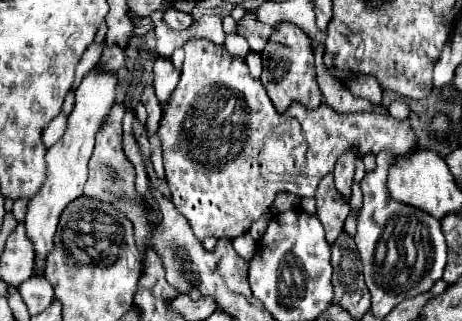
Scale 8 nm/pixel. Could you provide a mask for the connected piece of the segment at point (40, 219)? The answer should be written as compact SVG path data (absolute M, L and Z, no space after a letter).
M93 67L89 73L85 73L81 85L75 91L75 107L71 115L67 117L67 129L65 135L47 149L47 181L43 187L31 197L25 217L25 231L27 237L35 243L37 253L37 271L43 271L43 259L51 253L53 247L53 235L57 231L59 215L61 211L77 197L83 195L83 185L87 181L87 161L93 153L95 135L105 123L105 117L109 115L113 103L115 103L115 91L117 91L117 73L113 71L101 71L99 67Z

